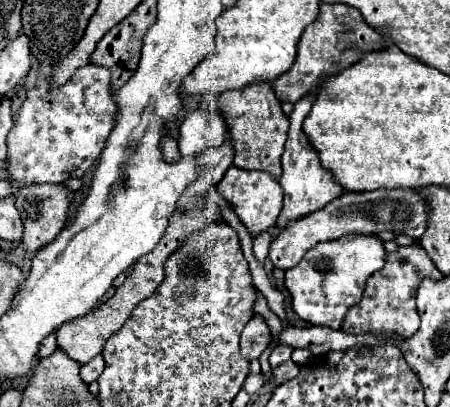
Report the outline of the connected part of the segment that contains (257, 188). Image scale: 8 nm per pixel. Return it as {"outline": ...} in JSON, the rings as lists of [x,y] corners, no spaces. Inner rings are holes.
{"outline":[[[230,166],[224,174],[224,178],[216,184],[216,192],[232,206],[234,214],[248,228],[252,238],[256,238],[258,234],[262,234],[264,230],[274,226],[276,218],[282,210],[282,186],[268,172],[252,172],[252,170],[242,170],[242,168]]]}

